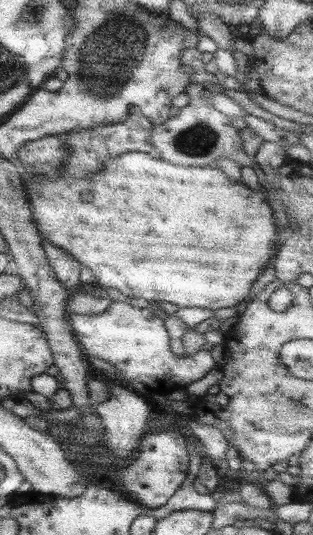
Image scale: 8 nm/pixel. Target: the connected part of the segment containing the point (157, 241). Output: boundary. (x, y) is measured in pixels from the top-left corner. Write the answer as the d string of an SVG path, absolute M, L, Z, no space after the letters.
M128 152L123 153L105 163L106 169L100 170L96 177L90 176L88 179L74 179L72 176L59 175L56 180L50 177L36 177L30 182L24 183L25 190L32 208L32 215L37 223L40 235L46 238L50 243L56 245L57 248L68 252L75 257L82 265L88 267L94 274L97 285L104 287L112 287L116 291L120 291L122 295L128 297L137 297L138 299L146 299L152 302L174 303L181 307L200 307L202 309L222 309L222 307L232 307L240 303L246 297L250 297L252 291L252 283L258 279L258 275L266 269L266 265L272 261L272 257L276 255L276 247L281 245L280 231L276 229L274 223L274 213L268 205L266 194L262 191L256 191L244 187L242 183L236 183L230 179L230 187L228 187L228 177L216 169L216 166L206 166L204 169L196 169L196 167L178 167L172 165L163 159L152 159L149 153L144 152Z

